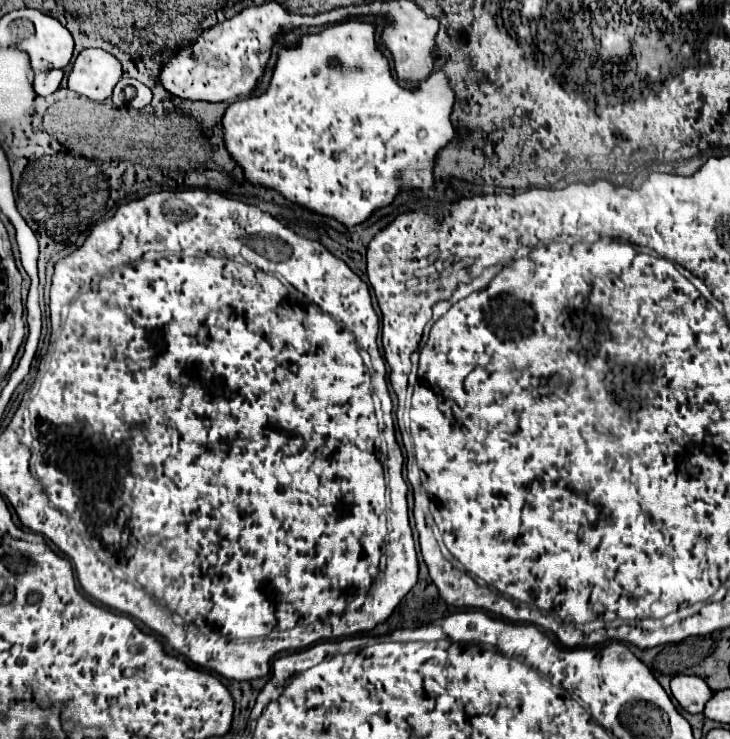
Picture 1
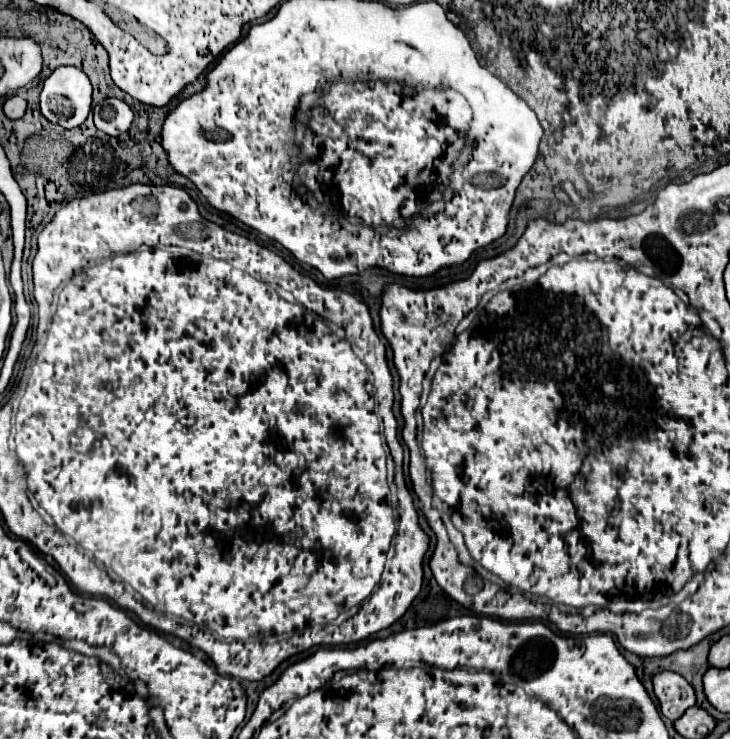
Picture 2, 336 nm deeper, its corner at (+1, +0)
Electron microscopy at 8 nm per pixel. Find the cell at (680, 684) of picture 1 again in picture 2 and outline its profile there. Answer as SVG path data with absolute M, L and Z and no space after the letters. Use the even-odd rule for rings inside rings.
M661 671L653 675L653 693L659 699L661 715L669 721L679 719L689 707L695 705L693 687L673 671Z

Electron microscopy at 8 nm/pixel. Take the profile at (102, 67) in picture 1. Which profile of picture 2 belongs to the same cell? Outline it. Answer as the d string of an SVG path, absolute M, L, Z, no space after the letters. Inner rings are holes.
M57 67L43 83L41 115L63 129L79 127L91 109L93 87L77 67Z

